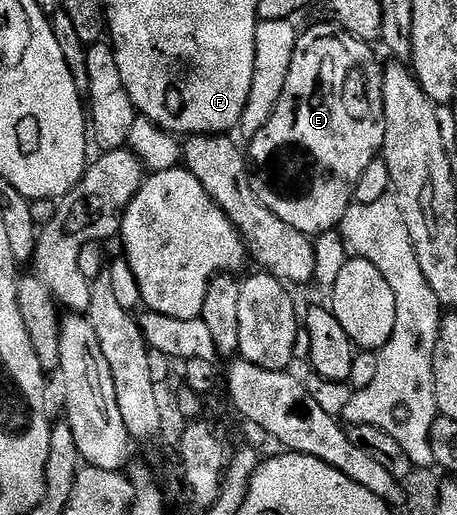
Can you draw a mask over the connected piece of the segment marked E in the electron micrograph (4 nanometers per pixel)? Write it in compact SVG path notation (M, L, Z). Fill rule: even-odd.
M327 24L328 25L316 25L313 29L306 30L305 33L303 30L303 32L297 36L294 59L290 63L290 75L286 75L286 87L282 87L282 99L278 99L278 107L274 107L274 115L270 115L266 127L262 127L251 136L250 141L252 141L252 146L247 146L246 149L251 164L255 166L255 168L256 165L260 168L257 173L255 170L254 176L252 177L252 186L258 195L258 199L262 199L262 203L266 207L270 207L270 211L274 211L274 215L278 215L278 219L282 219L282 223L290 223L290 227L294 227L298 231L309 235L330 233L339 226L340 221L346 215L346 211L354 204L358 178L362 175L362 171L366 171L366 167L370 167L370 163L381 156L384 148L384 136L386 135L384 100L382 99L382 79L384 78L382 61L376 58L376 53L372 50L375 48L373 48L369 42L360 41L356 37L351 37L335 24ZM284 152L293 153L298 160L304 161L304 165L308 169L268 169L272 165L272 160L274 160L279 153Z

